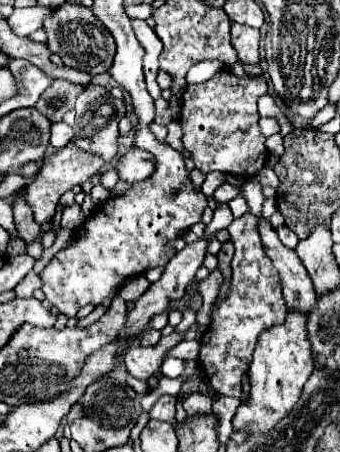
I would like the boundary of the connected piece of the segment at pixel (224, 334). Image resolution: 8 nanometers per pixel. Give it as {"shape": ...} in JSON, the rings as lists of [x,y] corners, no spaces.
{"shape":[[[250,212],[242,218],[232,220],[232,224],[228,226],[230,240],[236,248],[234,258],[230,262],[230,294],[226,294],[226,298],[220,300],[216,310],[212,312],[212,322],[200,340],[202,348],[198,356],[198,364],[204,368],[204,380],[214,388],[214,392],[240,398],[242,404],[248,402],[248,394],[242,392],[242,378],[248,372],[250,356],[256,348],[258,336],[262,330],[280,324],[288,312],[282,296],[278,270],[270,264],[256,226],[258,216]]]}

